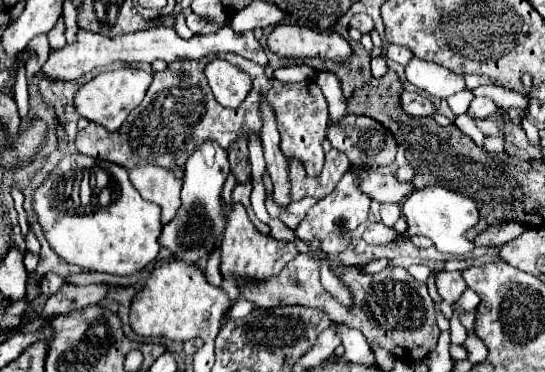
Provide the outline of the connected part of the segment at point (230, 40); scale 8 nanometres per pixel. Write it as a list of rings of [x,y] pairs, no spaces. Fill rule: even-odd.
[[[229,25],[221,27],[219,31],[215,31],[211,35],[205,35],[205,37],[193,35],[189,41],[181,39],[175,33],[175,29],[167,29],[167,27],[137,31],[137,33],[119,35],[119,37],[113,37],[113,39],[91,33],[91,31],[85,31],[85,29],[79,29],[77,37],[75,37],[75,43],[67,43],[65,47],[49,53],[49,59],[43,65],[43,73],[49,75],[49,77],[63,79],[63,81],[73,81],[73,79],[83,77],[85,73],[89,73],[95,67],[107,67],[107,65],[117,63],[117,61],[123,61],[123,63],[127,61],[129,65],[133,65],[133,63],[153,63],[155,59],[163,59],[167,63],[173,63],[173,61],[183,61],[183,59],[201,59],[207,53],[221,53],[221,51],[237,53],[237,55],[241,55],[249,61],[255,61],[261,67],[267,65],[265,51],[259,45],[259,41],[255,39],[255,35],[253,33],[237,35]]]

